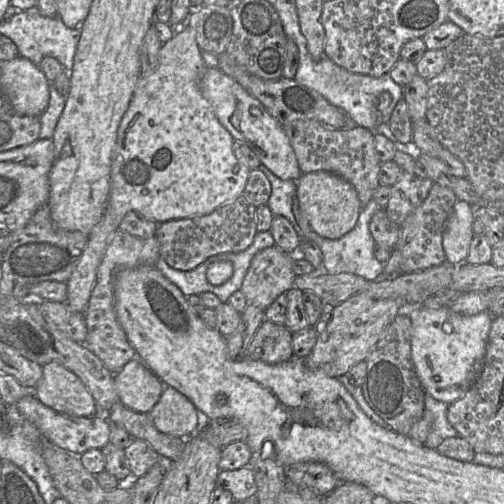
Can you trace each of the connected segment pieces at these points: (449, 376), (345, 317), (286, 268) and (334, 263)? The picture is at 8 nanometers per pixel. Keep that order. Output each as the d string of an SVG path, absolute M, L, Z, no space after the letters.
M448 306L421 308L411 314L411 357L425 393L447 404L465 395L482 368L493 318L489 311L466 316Z
M361 291L336 305L329 323L318 334L315 346L305 358L306 364L323 370L329 377L347 374L354 365L368 358L404 303L403 299L375 299Z
M276 245L254 255L241 286L248 303L266 310L280 294L294 287L294 255Z
M374 198L362 208L354 228L339 239L328 239L311 230L305 239L310 239L318 244L323 254L323 271L327 274L351 273L359 275L367 281L375 281L383 277L384 264L374 255L375 241L370 232L370 221L375 212L381 209Z

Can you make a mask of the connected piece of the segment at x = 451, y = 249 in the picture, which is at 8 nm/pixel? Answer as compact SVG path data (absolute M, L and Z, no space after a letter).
M457 201L443 232L443 249L446 262L459 265L466 262L473 234L474 208Z

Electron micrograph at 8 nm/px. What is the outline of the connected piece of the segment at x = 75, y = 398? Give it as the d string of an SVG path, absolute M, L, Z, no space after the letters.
M58 362L45 364L42 370L43 376L35 387L35 395L44 405L71 416L95 415L95 400L75 373Z

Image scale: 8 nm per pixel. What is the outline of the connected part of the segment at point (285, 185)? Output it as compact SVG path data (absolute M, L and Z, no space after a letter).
M261 164L258 167L271 184L271 194L268 200L268 207L272 214L283 216L290 221L297 233L301 233L301 227L299 226L294 213L293 202L296 195L296 183L294 180L282 180L273 174L265 165Z

